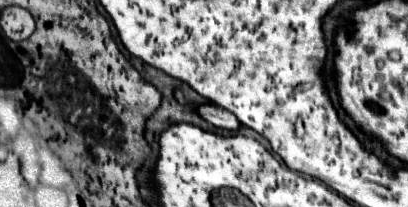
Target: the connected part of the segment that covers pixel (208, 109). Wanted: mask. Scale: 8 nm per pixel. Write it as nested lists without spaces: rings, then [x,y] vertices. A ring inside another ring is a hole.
[[[200,104],[196,106],[196,112],[200,118],[204,118],[206,122],[214,124],[216,128],[226,128],[226,130],[236,130],[240,124],[236,120],[236,116],[232,116],[230,112],[214,106],[214,104]]]

